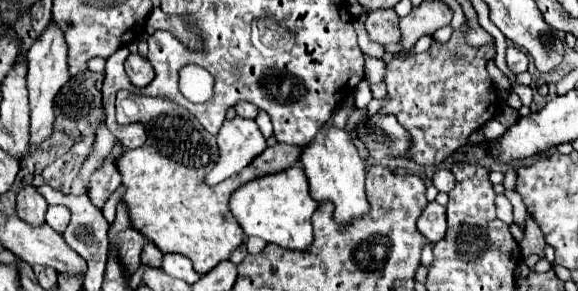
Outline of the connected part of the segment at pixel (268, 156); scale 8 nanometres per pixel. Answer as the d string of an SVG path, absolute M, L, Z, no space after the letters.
M118 91L116 119L122 123L142 123L148 139L142 147L126 151L116 159L116 167L126 187L122 203L128 207L130 225L152 241L162 253L180 253L192 261L192 267L204 275L220 261L230 259L232 251L242 245L244 233L228 209L232 191L250 179L266 173L278 173L298 163L302 147L278 143L268 147L260 159L252 161L238 175L208 187L204 175L218 159L216 137L210 135L192 113L168 97L146 97L130 91Z

